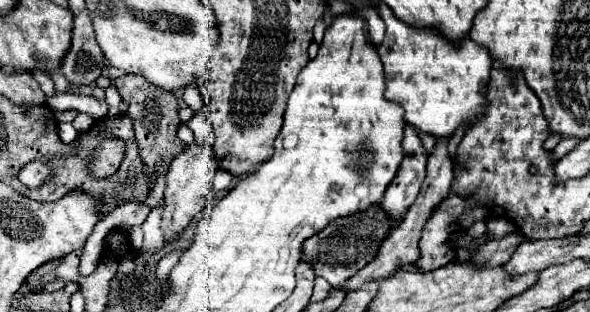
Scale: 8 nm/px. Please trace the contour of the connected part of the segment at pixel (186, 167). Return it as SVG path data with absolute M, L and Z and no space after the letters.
M193 143L187 145L177 159L173 159L173 165L169 165L167 171L167 187L165 187L165 207L161 215L161 231L165 235L165 243L175 241L191 223L191 219L201 213L207 207L207 201L213 197L213 175L217 171L217 165L213 159L205 155L205 151Z

